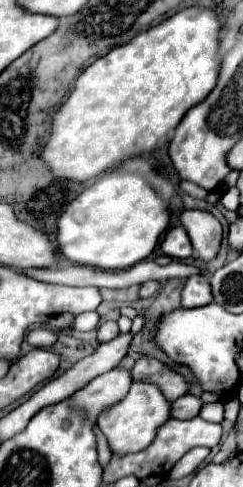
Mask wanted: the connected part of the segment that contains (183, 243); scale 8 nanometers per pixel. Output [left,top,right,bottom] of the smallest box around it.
[160,225,192,259]

